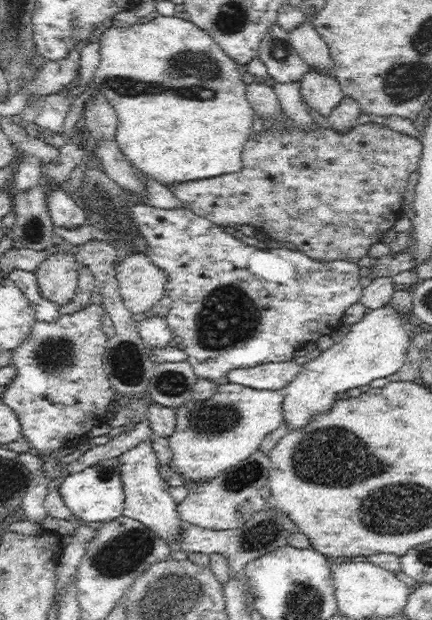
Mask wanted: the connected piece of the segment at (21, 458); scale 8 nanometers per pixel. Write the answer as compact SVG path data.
M33 451L18 453L17 458L18 463L26 465L30 471L30 484L22 498L20 509L26 513L27 520L34 524L42 524L42 520L48 516L43 505L49 494L48 484L52 479L45 474L42 466L45 464L44 460Z

